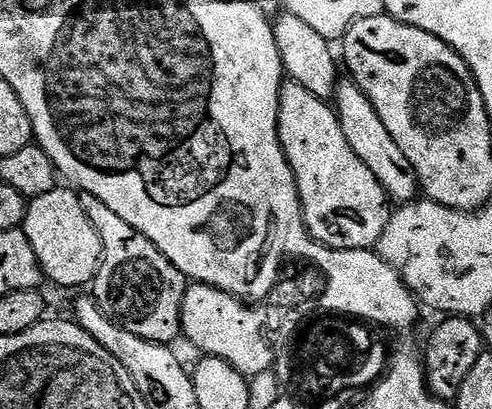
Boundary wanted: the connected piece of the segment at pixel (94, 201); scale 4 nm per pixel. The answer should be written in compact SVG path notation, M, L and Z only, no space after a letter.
M81 194L81 203L101 241L101 267L91 283L91 296L98 308L119 328L131 332L131 336L148 342L176 343L181 334L185 274L179 272L147 236L131 228L123 216L115 216L103 200Z

